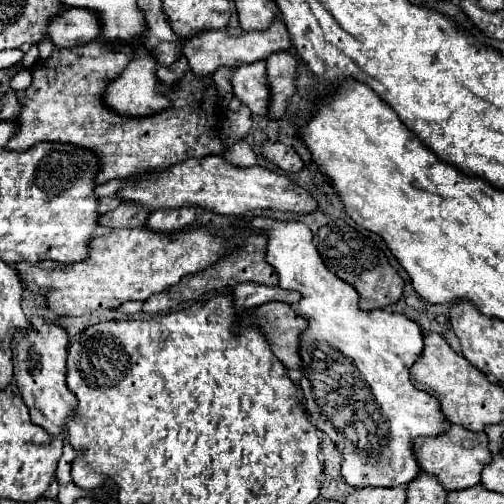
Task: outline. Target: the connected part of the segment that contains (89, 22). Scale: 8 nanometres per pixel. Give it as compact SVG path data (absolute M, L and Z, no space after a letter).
M71 7L51 19L47 35L57 47L87 45L101 35L99 13L89 11L89 9Z

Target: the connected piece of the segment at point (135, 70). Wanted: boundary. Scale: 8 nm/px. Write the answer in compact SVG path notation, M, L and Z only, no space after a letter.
M135 49L133 61L123 75L107 85L103 101L121 115L151 115L167 107L167 99L157 91L155 59L147 51Z

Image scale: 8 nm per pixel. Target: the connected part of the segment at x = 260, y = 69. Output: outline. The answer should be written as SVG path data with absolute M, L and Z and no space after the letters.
M257 61L251 65L239 65L231 77L235 97L245 103L253 115L267 115L271 103L271 91L267 85L267 63Z

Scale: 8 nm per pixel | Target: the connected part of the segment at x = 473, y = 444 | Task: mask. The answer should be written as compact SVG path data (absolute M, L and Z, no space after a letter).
M451 425L445 435L425 437L415 441L415 455L423 471L435 475L447 491L461 491L481 483L481 471L491 461L489 441L485 433L475 433L463 429L461 425Z

